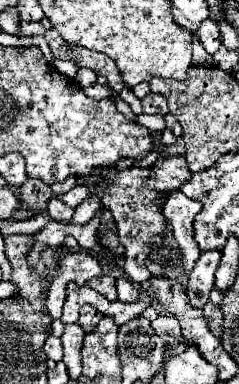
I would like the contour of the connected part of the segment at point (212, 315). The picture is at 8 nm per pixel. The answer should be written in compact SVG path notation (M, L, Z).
M208 300L208 306L204 306L204 316L208 320L210 332L220 338L220 334L222 334L222 312L212 300Z

